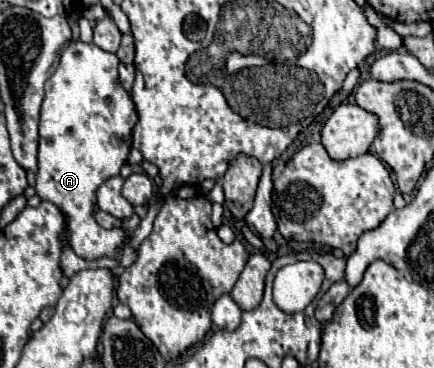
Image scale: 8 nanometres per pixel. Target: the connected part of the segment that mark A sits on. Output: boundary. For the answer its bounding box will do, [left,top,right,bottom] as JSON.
[37,40,137,268]

